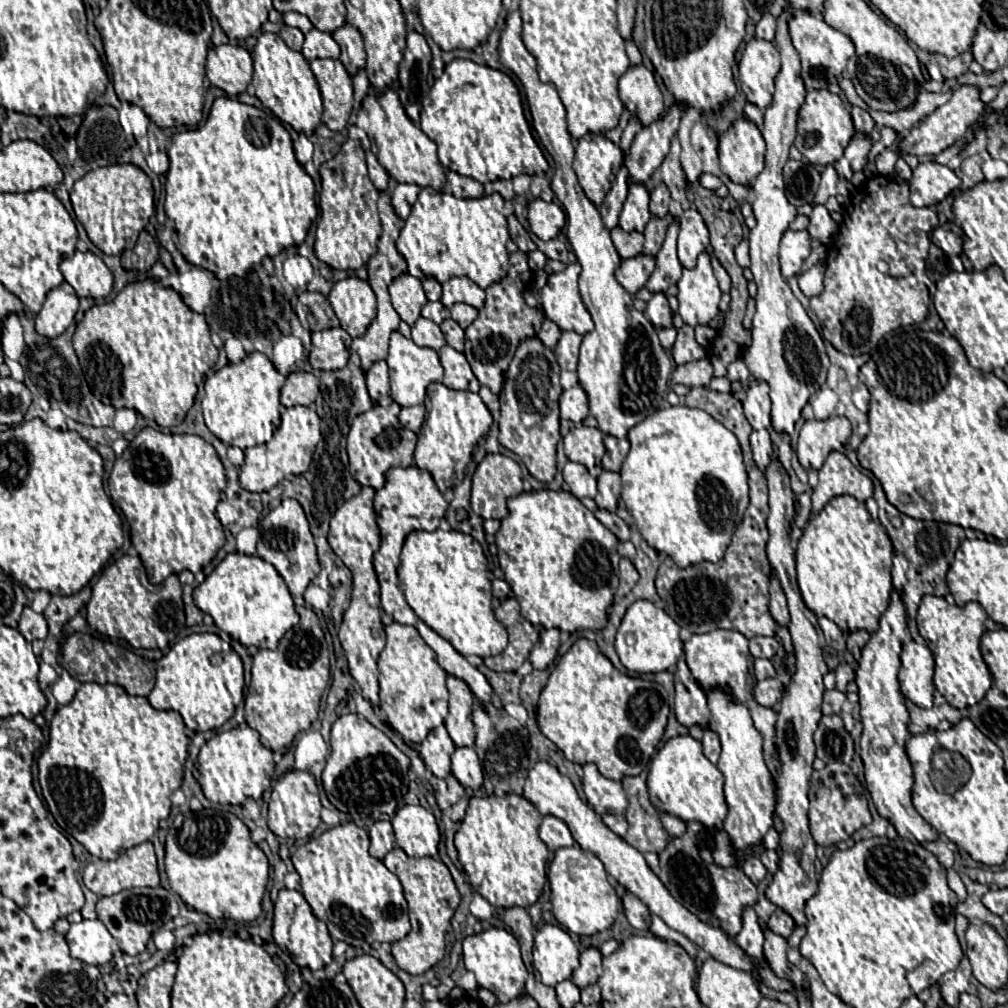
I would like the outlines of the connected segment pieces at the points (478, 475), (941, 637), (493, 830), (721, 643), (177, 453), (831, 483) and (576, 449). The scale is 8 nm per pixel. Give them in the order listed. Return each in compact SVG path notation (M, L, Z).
M486 454L472 476L472 510L482 518L508 516L506 500L522 492L518 462L504 454Z
M926 594L918 608L918 632L926 640L926 646L932 650L936 660L934 686L950 706L960 710L980 702L986 690L992 686L992 676L980 654L980 636L986 632L986 616L986 610L978 602L956 606L948 604L942 596L932 594Z
M518 794L470 798L466 816L454 836L454 846L474 892L480 892L498 908L528 908L538 900L546 882L548 860L548 846L538 836L542 818L536 806Z
M712 630L704 634L694 634L690 640L684 642L684 656L688 662L688 668L692 676L700 682L704 690L712 686L724 686L728 684L736 696L736 700L750 704L752 690L756 684L754 678L754 658L748 650L748 640L744 634L736 630Z
M146 426L128 444L122 456L116 458L108 478L110 496L120 506L130 524L132 544L138 550L152 584L160 584L170 574L180 574L186 568L190 572L200 572L222 548L224 526L216 518L216 504L220 502L222 486L226 486L224 466L214 446L196 434L164 434Z
M832 450L818 470L818 486L812 492L812 512L818 514L834 496L850 494L864 502L872 496L872 480L862 474L842 452Z
M582 426L580 430L578 428L572 428L564 438L564 454L568 456L568 460L572 462L580 462L584 464L590 474L598 476L600 474L600 460L606 452L604 448L604 442L602 442L602 432L598 428L588 428L588 426Z

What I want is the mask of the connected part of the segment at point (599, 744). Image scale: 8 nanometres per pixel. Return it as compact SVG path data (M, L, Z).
M578 638L572 648L560 658L556 668L540 694L536 720L540 732L552 740L570 762L576 764L596 764L600 774L612 780L622 780L624 776L638 776L646 770L658 742L662 740L666 720L668 720L668 694L666 690L648 678L622 674L612 666L612 662L602 654L598 644L588 638Z

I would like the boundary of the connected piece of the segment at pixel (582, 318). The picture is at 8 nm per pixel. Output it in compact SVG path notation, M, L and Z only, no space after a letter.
M568 264L562 272L552 272L542 288L544 314L560 326L560 330L574 330L586 334L592 330L592 318L578 292L580 264Z

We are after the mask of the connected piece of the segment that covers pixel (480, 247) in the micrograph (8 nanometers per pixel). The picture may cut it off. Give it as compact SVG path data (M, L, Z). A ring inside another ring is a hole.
M422 188L418 194L418 200L412 206L412 214L408 216L404 228L400 230L400 238L396 242L398 252L406 258L408 262L408 272L412 276L418 276L418 270L424 276L436 278L440 284L450 280L452 276L468 276L474 280L480 288L488 288L492 282L498 282L504 278L508 272L508 252L506 252L506 242L508 242L508 226L506 226L506 216L500 212L504 208L504 200L498 192L482 198L454 198L452 194L436 194L436 190Z

